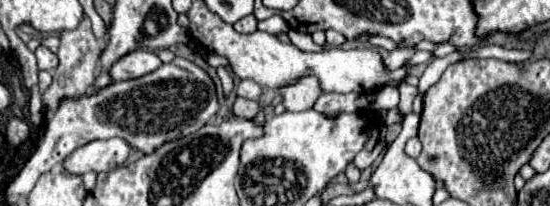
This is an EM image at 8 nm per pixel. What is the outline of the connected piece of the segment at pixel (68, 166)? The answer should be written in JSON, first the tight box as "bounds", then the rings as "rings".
{"bounds":[62,137,130,175],"rings":[[[114,137],[82,145],[64,161],[62,167],[70,175],[84,175],[88,171],[100,173],[116,169],[128,159],[128,155],[130,155],[130,145],[124,139]]]}

